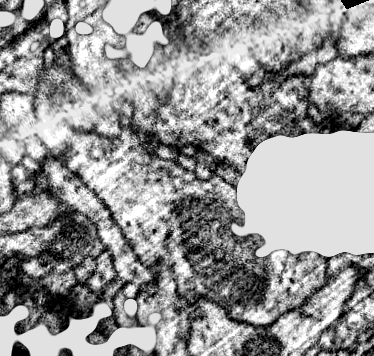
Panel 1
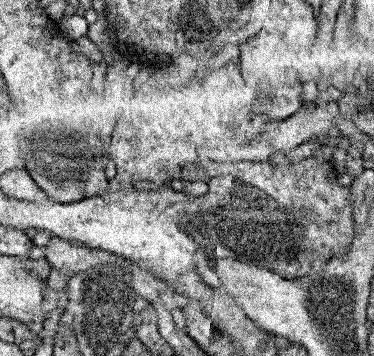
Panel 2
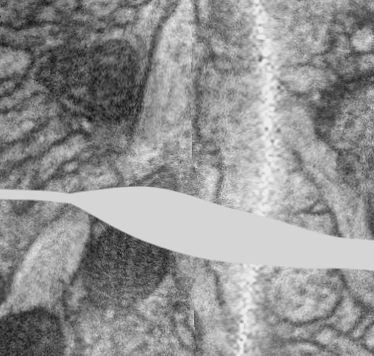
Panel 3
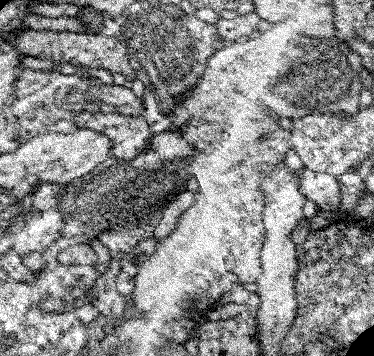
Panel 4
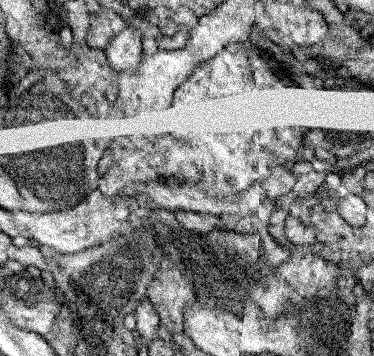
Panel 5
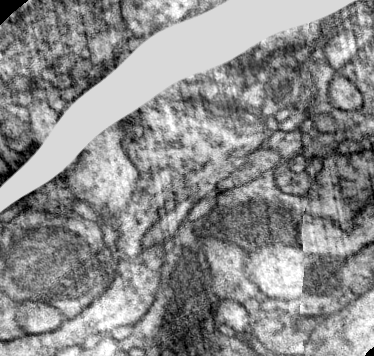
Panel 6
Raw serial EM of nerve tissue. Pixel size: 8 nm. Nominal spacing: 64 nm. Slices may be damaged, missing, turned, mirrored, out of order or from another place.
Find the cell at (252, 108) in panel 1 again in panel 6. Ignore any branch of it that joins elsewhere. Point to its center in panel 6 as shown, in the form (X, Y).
(182, 149)

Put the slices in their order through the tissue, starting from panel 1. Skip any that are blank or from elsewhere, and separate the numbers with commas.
1, 2, 3, 4, 5, 6

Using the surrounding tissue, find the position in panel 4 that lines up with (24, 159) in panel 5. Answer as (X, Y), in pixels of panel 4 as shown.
(330, 60)

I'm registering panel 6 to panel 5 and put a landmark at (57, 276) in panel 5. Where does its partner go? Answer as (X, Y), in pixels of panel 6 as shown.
(144, 346)

